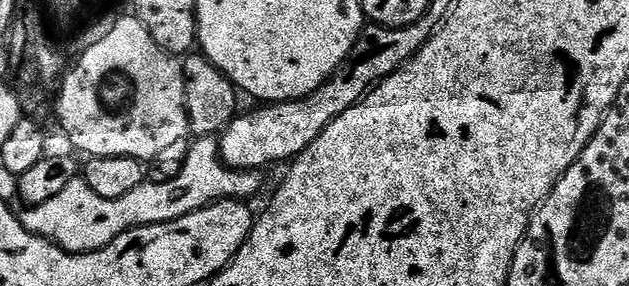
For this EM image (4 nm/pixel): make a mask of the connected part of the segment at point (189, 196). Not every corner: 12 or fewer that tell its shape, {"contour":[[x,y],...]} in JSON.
{"contour":[[200,137],[183,170],[121,199],[83,180],[21,213],[67,253],[169,223],[216,201],[246,202],[264,174],[230,169]]}

